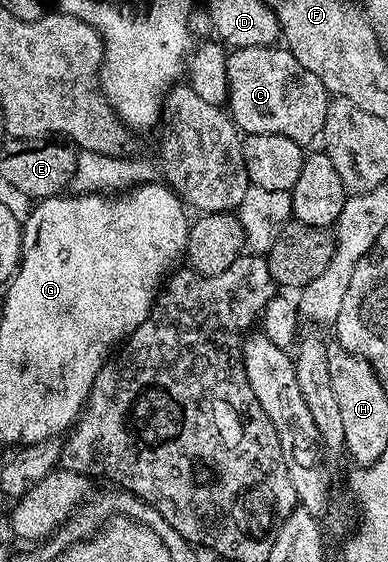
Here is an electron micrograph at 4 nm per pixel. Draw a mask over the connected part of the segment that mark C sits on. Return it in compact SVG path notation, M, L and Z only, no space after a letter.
M286 46L237 48L227 56L227 102L231 120L244 136L249 135L280 135L289 137L294 143L307 145L310 139L320 138L325 125L326 109L329 92L313 73L309 73L293 57Z

